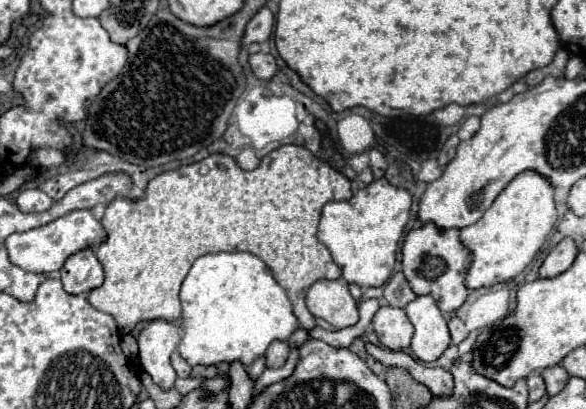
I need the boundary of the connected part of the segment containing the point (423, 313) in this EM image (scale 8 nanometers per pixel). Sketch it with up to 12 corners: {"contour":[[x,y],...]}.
{"contour":[[435,299],[405,307],[415,327],[413,353],[437,361],[451,335]]}

